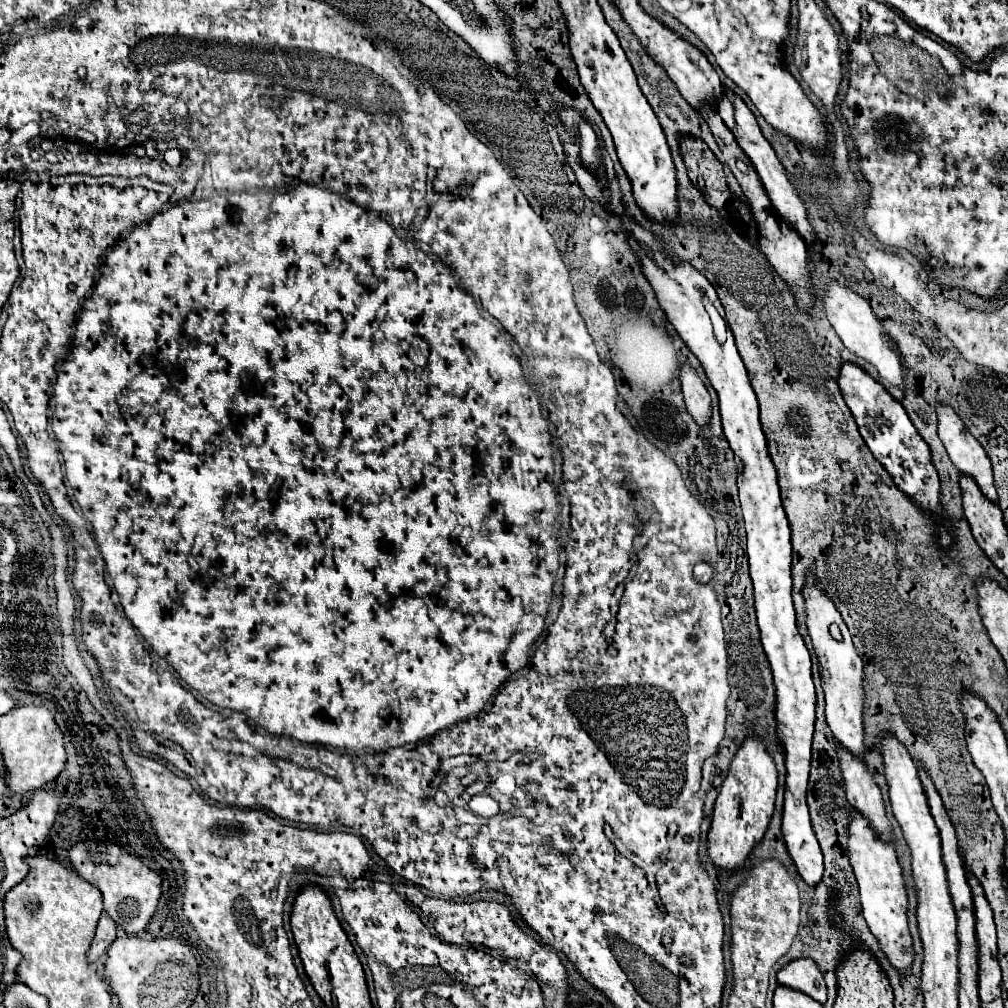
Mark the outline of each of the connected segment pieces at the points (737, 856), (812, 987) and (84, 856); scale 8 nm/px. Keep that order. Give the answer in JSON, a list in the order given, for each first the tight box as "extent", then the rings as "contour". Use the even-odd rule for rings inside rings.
[{"extent":[708,737,778,873],"contour":[[[746,737],[730,763],[730,769],[722,781],[720,793],[714,803],[712,827],[708,833],[708,853],[718,869],[728,873],[742,867],[752,847],[760,843],[774,813],[776,789],[778,771],[766,745],[760,745],[758,737]]]},{"extent":[776,957,826,1003],"contour":[[[806,957],[794,959],[788,965],[784,965],[776,973],[776,977],[778,977],[780,985],[792,987],[796,991],[810,995],[812,999],[816,999],[820,1003],[826,1003],[826,983],[814,961],[810,961]]]},{"extent":[70,841,162,935],"contour":[[[80,841],[70,849],[70,861],[76,869],[76,873],[98,887],[104,895],[104,911],[110,915],[110,919],[116,923],[118,929],[122,929],[126,935],[136,935],[144,931],[150,917],[156,911],[158,899],[160,899],[160,885],[162,879],[156,871],[146,867],[142,859],[128,855],[120,845],[116,843],[98,843],[98,841]]]}]

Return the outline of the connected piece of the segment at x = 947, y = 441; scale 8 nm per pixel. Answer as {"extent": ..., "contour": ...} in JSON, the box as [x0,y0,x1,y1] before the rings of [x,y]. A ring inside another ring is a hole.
{"extent":[936,403,998,503],"contour":[[[936,403],[936,415],[938,415],[938,437],[944,443],[952,463],[958,467],[960,473],[972,475],[980,491],[990,501],[996,503],[998,495],[992,479],[992,463],[982,445],[972,437],[972,433],[966,429],[962,419],[950,405]]]}

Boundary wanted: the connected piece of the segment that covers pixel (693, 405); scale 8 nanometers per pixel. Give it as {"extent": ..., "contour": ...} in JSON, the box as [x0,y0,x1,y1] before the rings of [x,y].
{"extent":[680,365,712,429],"contour":[[[682,365],[680,371],[680,381],[682,381],[682,393],[684,393],[684,405],[690,417],[694,417],[696,425],[700,429],[710,425],[712,417],[712,405],[710,405],[710,395],[700,381],[700,377],[690,369],[690,365]]]}

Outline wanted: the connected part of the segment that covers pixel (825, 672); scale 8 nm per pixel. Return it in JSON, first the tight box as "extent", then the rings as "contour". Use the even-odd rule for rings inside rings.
{"extent":[802,573,864,755],"contour":[[[806,573],[806,585],[802,589],[804,603],[806,603],[806,627],[808,635],[812,639],[820,677],[822,677],[822,689],[826,695],[826,723],[832,729],[834,737],[854,755],[864,755],[864,725],[862,725],[862,709],[864,709],[864,689],[862,689],[862,669],[864,663],[858,657],[848,627],[832,603],[832,599],[818,587],[818,581],[814,573]],[[832,627],[838,627],[840,639],[832,635]]]}

